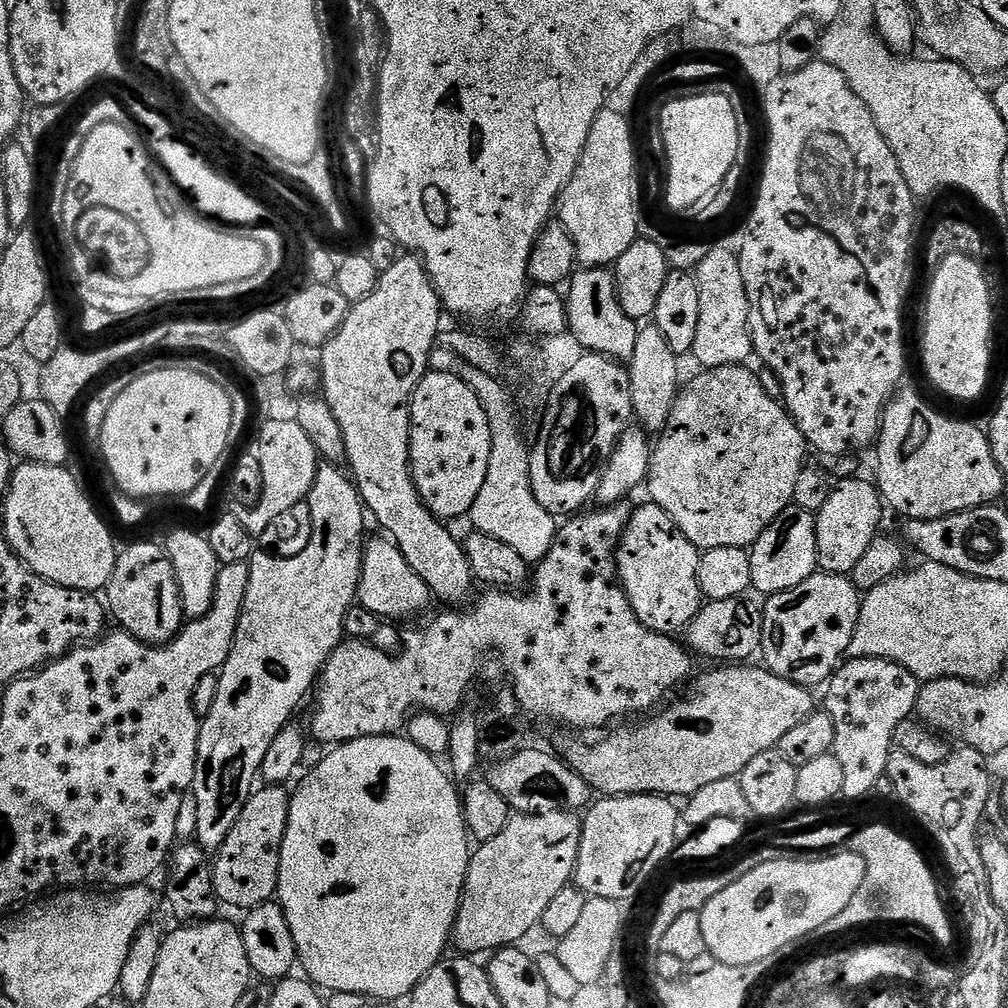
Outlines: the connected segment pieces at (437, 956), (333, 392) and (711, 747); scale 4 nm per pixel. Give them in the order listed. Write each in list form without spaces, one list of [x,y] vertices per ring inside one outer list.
[[[403,735],[395,736],[360,736],[356,740],[349,740],[346,744],[337,744],[331,749],[329,756],[324,756],[316,764],[316,769],[297,786],[296,792],[291,793],[288,802],[288,825],[286,826],[286,834],[282,842],[282,850],[280,851],[280,877],[278,878],[278,886],[276,887],[276,896],[281,910],[286,914],[286,922],[290,922],[290,934],[294,934],[294,946],[296,947],[296,959],[299,967],[304,967],[303,975],[307,977],[311,983],[315,984],[317,989],[323,990],[325,993],[345,992],[346,994],[362,994],[368,997],[369,1001],[376,1000],[400,1000],[411,997],[411,994],[417,986],[422,982],[422,978],[426,978],[426,974],[430,974],[430,970],[441,960],[445,959],[447,948],[450,948],[452,938],[452,927],[456,924],[456,915],[460,909],[460,895],[464,893],[464,883],[466,882],[466,874],[468,873],[468,861],[470,859],[470,837],[468,835],[468,827],[464,825],[464,805],[462,803],[461,793],[456,792],[457,785],[454,783],[453,777],[447,771],[440,769],[441,761],[435,756],[426,754],[426,750],[422,750],[418,746],[414,746],[414,742],[405,738]]]
[[[415,254],[397,255],[394,266],[390,266],[390,270],[379,273],[374,290],[370,294],[366,294],[366,298],[362,298],[357,304],[349,307],[340,329],[337,330],[335,336],[331,336],[323,344],[321,352],[324,353],[320,356],[320,364],[318,363],[318,380],[322,388],[324,384],[324,389],[322,389],[324,401],[330,406],[330,410],[334,410],[334,418],[338,418],[338,426],[342,426],[342,442],[346,442],[346,468],[352,477],[352,483],[355,484],[356,489],[360,492],[360,499],[364,501],[365,509],[370,513],[371,519],[373,516],[380,523],[379,531],[386,534],[388,539],[393,540],[398,546],[398,550],[402,550],[402,558],[406,558],[406,562],[414,570],[414,574],[418,574],[418,578],[422,578],[422,582],[426,582],[426,586],[432,591],[433,597],[437,601],[441,600],[444,606],[460,606],[465,603],[463,600],[471,594],[472,584],[474,585],[470,562],[464,553],[463,543],[452,538],[445,521],[437,518],[422,502],[422,498],[416,489],[416,483],[412,481],[412,459],[410,458],[412,414],[409,404],[412,396],[416,393],[417,386],[420,385],[421,378],[427,376],[430,371],[429,360],[431,352],[438,344],[436,335],[440,332],[440,316],[442,317],[440,295],[437,294],[436,287],[432,284],[432,279],[428,277],[428,271],[424,269],[423,260]]]
[[[752,666],[717,667],[720,669],[718,669],[717,672],[710,673],[708,680],[702,681],[697,688],[690,689],[681,700],[673,699],[667,707],[660,710],[665,710],[665,712],[657,711],[655,714],[641,719],[644,720],[641,724],[632,724],[636,722],[628,722],[625,723],[628,724],[625,728],[616,728],[620,726],[585,728],[583,730],[573,731],[571,734],[564,734],[568,736],[561,738],[558,755],[568,767],[572,768],[584,779],[584,781],[586,781],[593,793],[599,794],[604,798],[609,796],[639,796],[641,794],[667,796],[669,798],[677,798],[676,796],[687,798],[693,796],[698,790],[702,790],[702,786],[710,786],[710,782],[722,782],[723,780],[739,777],[742,769],[744,769],[752,759],[758,758],[758,754],[766,754],[767,752],[773,751],[773,749],[780,745],[782,737],[787,734],[789,730],[794,730],[794,726],[798,726],[798,722],[802,722],[806,717],[811,716],[814,711],[814,705],[812,705],[813,693],[809,691],[809,689],[804,688],[800,684],[795,684],[794,682],[786,682],[786,678],[778,678],[763,666],[757,666],[757,668],[748,667]]]

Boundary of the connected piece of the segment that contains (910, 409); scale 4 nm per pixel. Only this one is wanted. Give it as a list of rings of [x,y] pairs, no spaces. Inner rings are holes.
[[[897,391],[880,416],[880,435],[874,445],[874,483],[880,489],[881,501],[891,511],[893,508],[898,515],[904,516],[905,521],[937,520],[955,512],[995,505],[1006,488],[1006,481],[992,453],[987,431],[968,420],[951,420],[935,412],[918,393],[904,391]]]

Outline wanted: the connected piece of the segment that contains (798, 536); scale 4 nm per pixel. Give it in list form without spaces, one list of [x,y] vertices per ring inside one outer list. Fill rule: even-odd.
[[[789,506],[766,526],[756,543],[750,549],[750,574],[752,575],[752,588],[764,592],[765,597],[773,596],[779,592],[790,590],[806,578],[810,578],[818,570],[816,551],[818,538],[816,537],[816,518],[804,508]]]

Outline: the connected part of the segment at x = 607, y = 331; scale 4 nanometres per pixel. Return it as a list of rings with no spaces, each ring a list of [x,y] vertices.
[[[607,267],[584,268],[567,281],[567,288],[568,332],[581,344],[581,349],[611,356],[621,362],[631,360],[638,324],[624,313],[618,302],[615,275]]]

